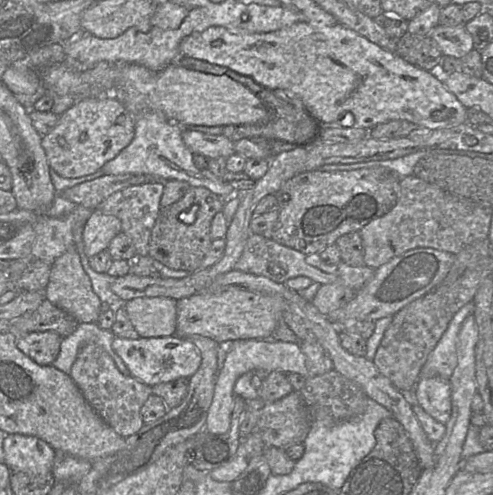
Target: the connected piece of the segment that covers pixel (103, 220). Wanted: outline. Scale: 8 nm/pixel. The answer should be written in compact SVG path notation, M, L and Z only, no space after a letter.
M94 209L83 228L84 254L90 258L107 250L110 241L121 231L121 221L117 217Z

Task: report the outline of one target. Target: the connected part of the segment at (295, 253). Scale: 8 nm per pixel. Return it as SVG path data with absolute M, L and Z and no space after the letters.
M251 233L248 236L243 252L234 269L246 273L265 276L277 283L285 283L297 276L309 277L313 282L323 284L338 283L352 288L354 291L363 287L374 275L375 269L366 266L351 266L343 261L335 264L324 262L319 253L305 254L291 247L280 244L269 235Z

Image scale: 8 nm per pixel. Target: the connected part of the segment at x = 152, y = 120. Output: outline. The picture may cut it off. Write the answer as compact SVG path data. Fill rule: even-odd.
M147 112L135 118L135 133L132 141L114 159L102 168L104 175L143 174L151 179L182 180L191 187L205 187L227 199L236 195L236 190L222 182L208 168L199 169L193 161L193 153L182 139L182 128L175 120L167 119L157 112Z

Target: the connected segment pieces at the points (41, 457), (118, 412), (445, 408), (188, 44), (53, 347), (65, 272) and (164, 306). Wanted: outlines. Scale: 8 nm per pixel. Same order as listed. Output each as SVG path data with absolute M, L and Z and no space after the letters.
M8 434L3 441L4 463L11 472L46 477L52 475L55 450L34 436Z
M87 343L80 349L69 377L98 415L121 437L134 435L144 426L140 410L152 395L151 387L122 374L111 356L99 345Z
M420 377L413 389L414 397L431 417L443 425L451 416L451 385L441 377Z
M303 22L295 23L282 29L267 33L250 33L244 30L230 30L225 27L209 27L203 32L194 32L185 37L179 45L180 56L204 60L212 64L226 67L240 75L248 76L260 85L290 89L300 95L313 114L324 124L335 127L362 128L370 130L380 123L391 120L405 120L418 125L423 131L433 131L457 126L467 122L467 108L451 93L443 83L443 76L439 72L429 72L408 63L396 53L390 52L369 41L352 29L339 23L333 26L315 26Z
M31 331L19 335L17 348L41 366L49 366L56 360L60 352L62 337L53 331Z
M75 245L51 263L45 299L73 316L78 323L97 323L102 311L102 302L93 291L90 278L81 264L81 257Z
M139 297L126 301L123 307L140 337L175 335L177 300L167 297Z

